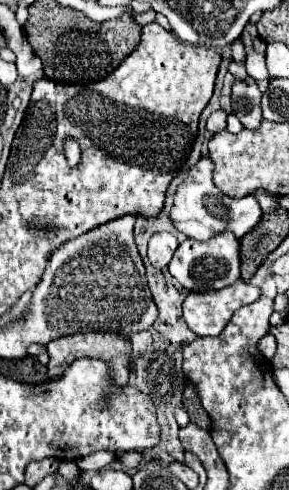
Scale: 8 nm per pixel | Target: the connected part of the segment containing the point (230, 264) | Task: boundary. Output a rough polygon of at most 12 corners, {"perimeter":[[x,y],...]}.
{"perimeter":[[185,240],[169,272],[187,292],[239,280],[239,240]]}

